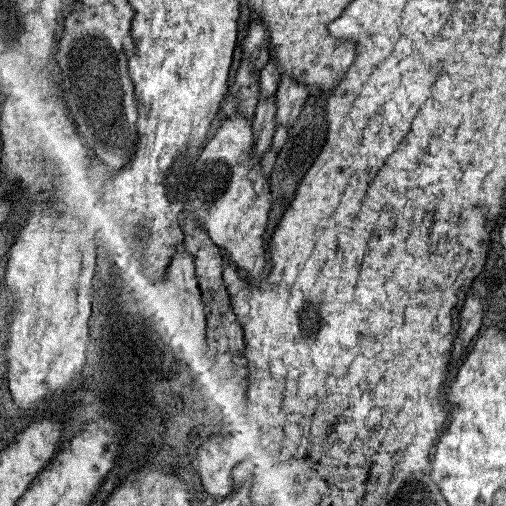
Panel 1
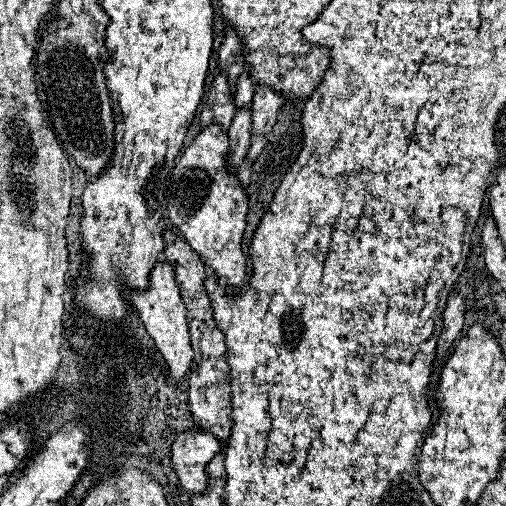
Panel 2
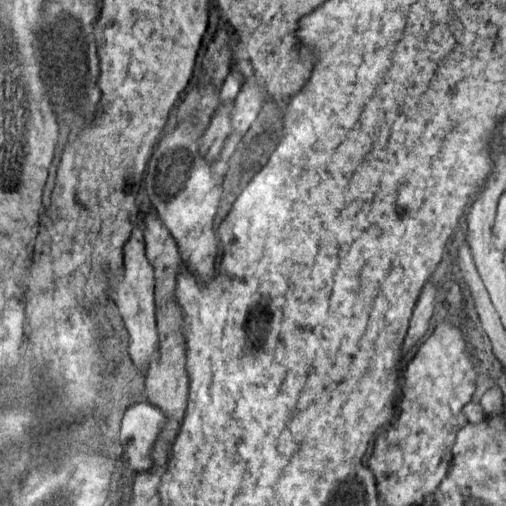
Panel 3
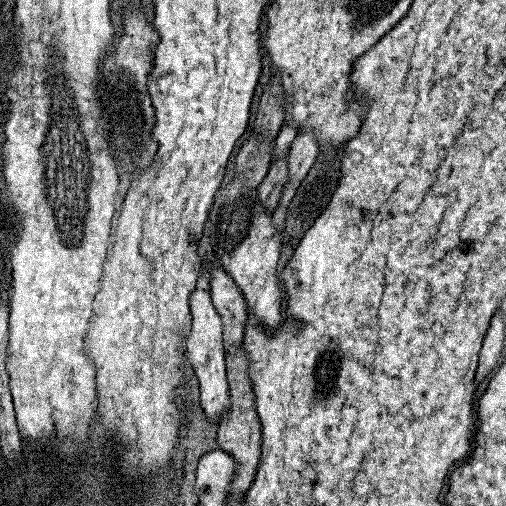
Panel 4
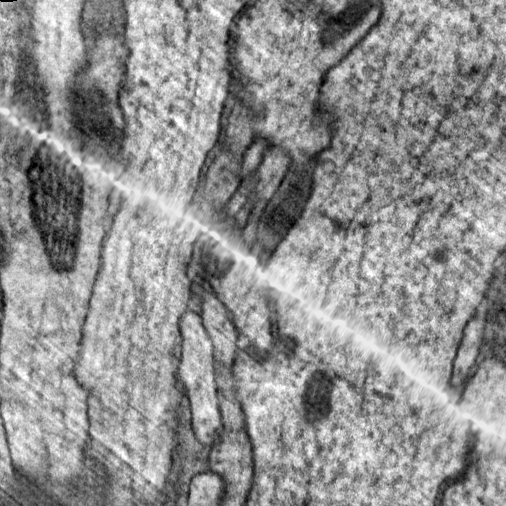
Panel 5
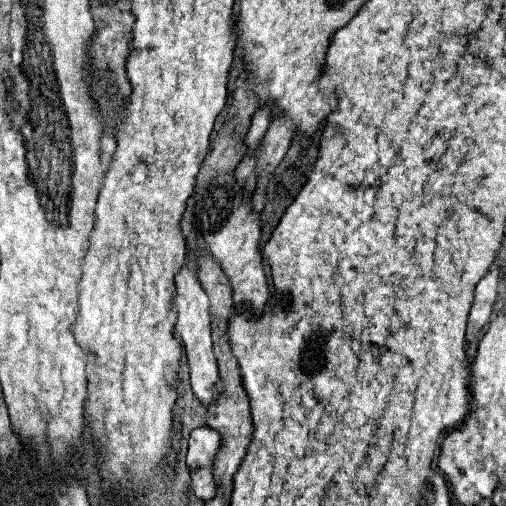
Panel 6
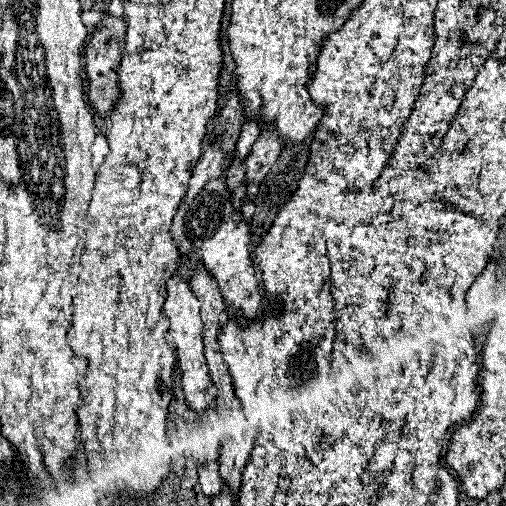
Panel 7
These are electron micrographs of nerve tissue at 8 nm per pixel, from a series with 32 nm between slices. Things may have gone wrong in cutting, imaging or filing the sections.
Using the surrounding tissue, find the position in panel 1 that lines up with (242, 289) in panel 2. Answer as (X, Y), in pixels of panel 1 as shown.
(261, 283)

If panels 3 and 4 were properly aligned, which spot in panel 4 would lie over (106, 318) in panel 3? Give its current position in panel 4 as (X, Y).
(176, 369)

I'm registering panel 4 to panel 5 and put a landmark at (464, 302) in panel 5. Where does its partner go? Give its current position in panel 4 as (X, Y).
(490, 294)

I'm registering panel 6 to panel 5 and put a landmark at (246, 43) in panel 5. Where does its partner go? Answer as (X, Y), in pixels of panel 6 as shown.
(252, 6)

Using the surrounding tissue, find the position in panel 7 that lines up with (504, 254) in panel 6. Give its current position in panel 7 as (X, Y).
(496, 258)

